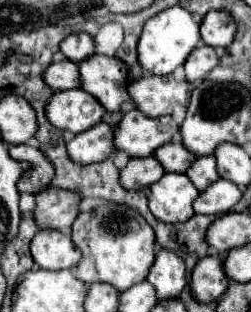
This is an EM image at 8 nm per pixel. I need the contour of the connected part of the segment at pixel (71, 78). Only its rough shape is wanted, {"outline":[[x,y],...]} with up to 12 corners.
{"outline":[[50,63],[44,81],[52,91],[78,87],[78,65]]}

